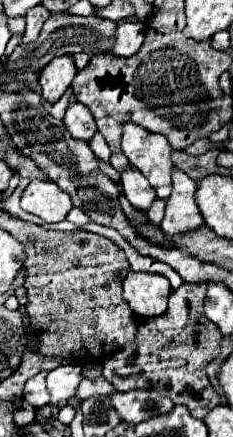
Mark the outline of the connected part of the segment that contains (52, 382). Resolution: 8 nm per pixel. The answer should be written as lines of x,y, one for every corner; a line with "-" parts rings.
69,364
69,366
59,366
59,368
51,370
47,376
47,388
49,388
51,398
57,402
75,398
77,386
81,380
83,380
81,366

